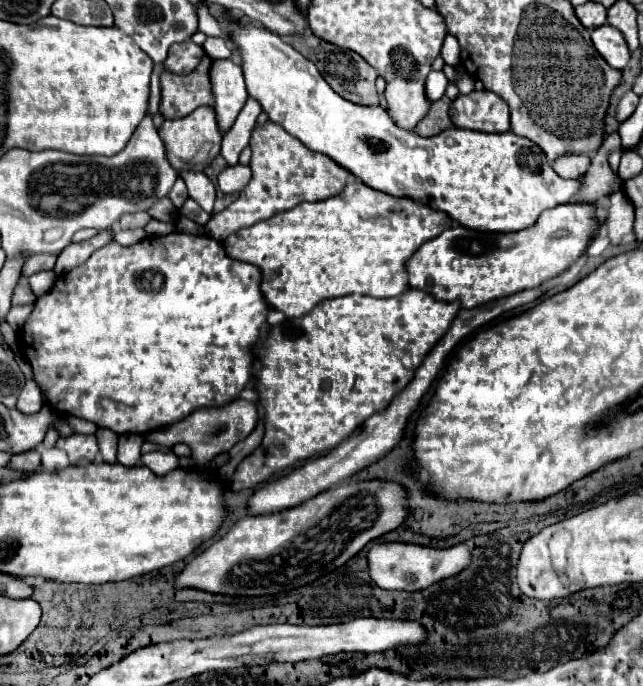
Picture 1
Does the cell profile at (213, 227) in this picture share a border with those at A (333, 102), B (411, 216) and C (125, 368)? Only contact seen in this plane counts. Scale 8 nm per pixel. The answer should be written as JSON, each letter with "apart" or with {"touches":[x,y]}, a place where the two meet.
{"A":{"touches":[312,149]},"B":{"touches":[288,209]},"C":{"touches":[212,237]}}

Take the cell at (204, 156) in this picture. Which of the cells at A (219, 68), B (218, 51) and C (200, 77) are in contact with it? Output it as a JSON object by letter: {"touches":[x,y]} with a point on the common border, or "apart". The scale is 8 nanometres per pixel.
{"A":{"touches":[216,123]},"B":"apart","C":{"touches":[191,112]}}

